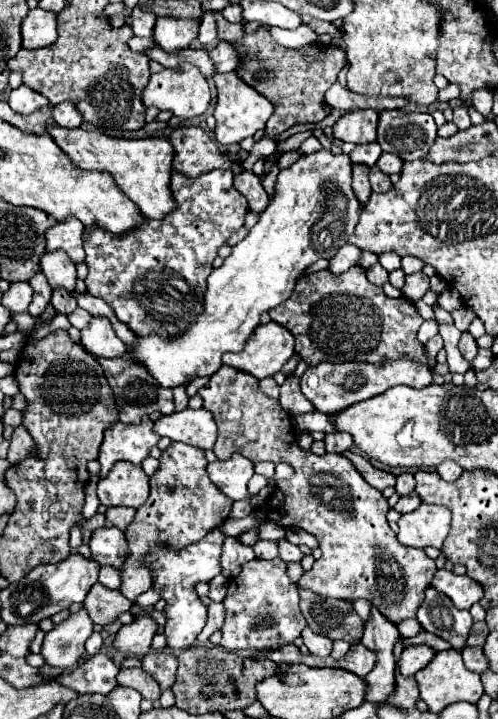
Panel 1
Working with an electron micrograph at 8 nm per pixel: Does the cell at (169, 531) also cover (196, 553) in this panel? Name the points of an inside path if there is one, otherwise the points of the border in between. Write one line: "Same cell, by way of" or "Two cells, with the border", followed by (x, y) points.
Two cells, with the border (146, 563), (146, 557), (149, 556), (154, 547), (170, 548), (178, 551), (178, 549), (186, 548), (202, 540), (209, 532), (218, 529)

